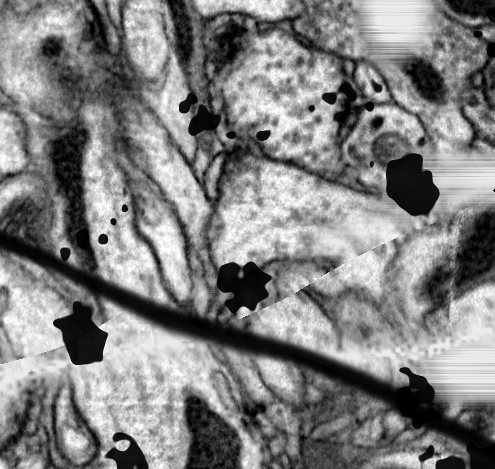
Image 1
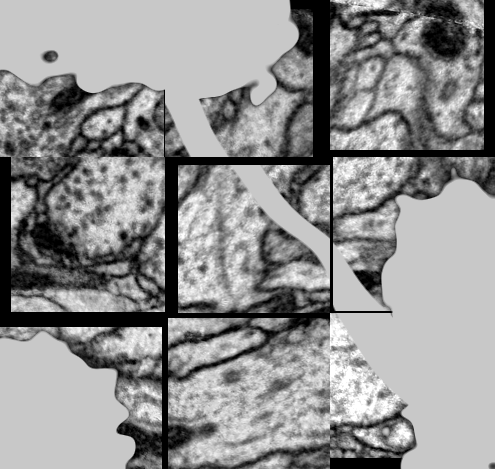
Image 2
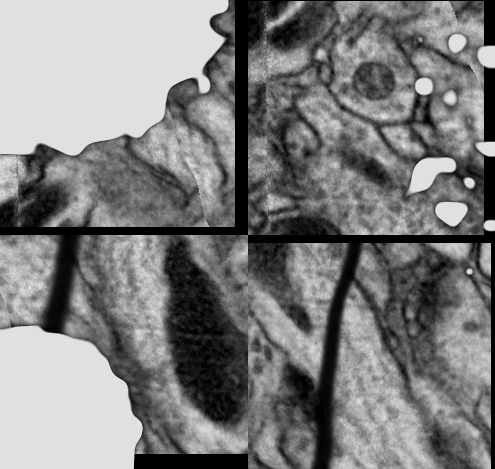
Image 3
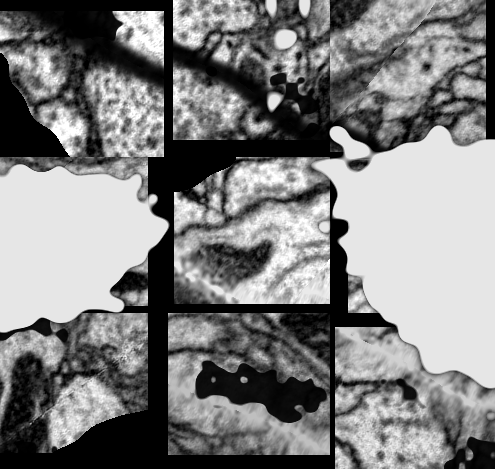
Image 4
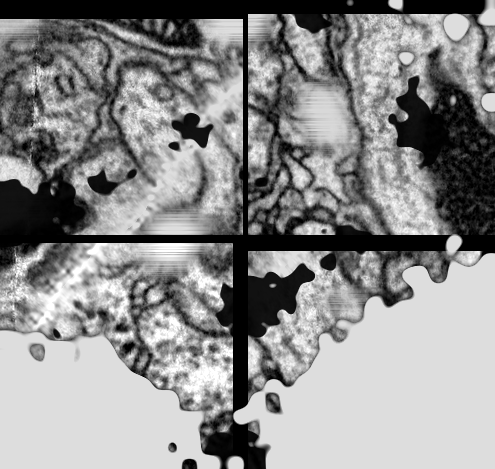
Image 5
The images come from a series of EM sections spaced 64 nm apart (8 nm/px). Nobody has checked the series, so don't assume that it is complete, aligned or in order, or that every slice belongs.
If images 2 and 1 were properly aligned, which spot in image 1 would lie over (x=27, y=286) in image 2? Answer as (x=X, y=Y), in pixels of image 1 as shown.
(x=176, y=32)

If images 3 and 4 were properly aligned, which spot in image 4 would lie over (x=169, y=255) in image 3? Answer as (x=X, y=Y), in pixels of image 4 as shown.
(x=263, y=263)

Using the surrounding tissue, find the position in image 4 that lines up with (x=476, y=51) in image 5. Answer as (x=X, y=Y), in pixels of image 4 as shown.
(x=245, y=213)

